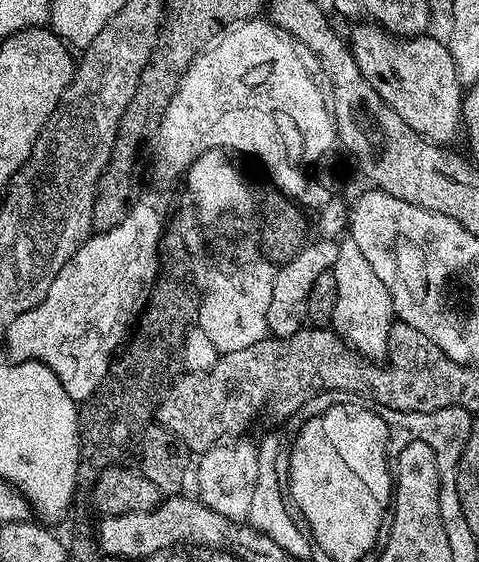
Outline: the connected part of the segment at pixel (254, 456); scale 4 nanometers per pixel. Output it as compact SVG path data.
M232 438L208 449L199 457L200 465L195 465L196 488L200 503L214 510L223 520L247 521L250 502L254 499L254 486L258 482L259 447L248 438Z

